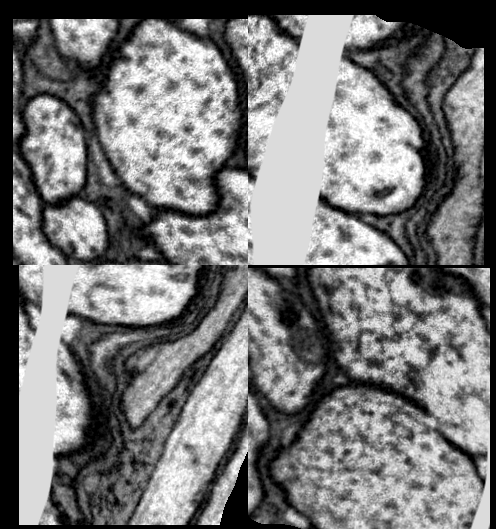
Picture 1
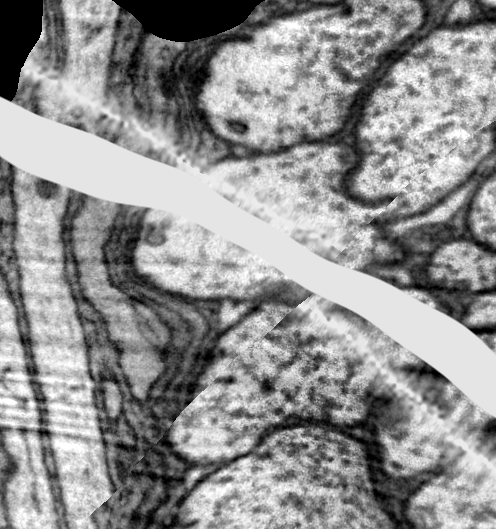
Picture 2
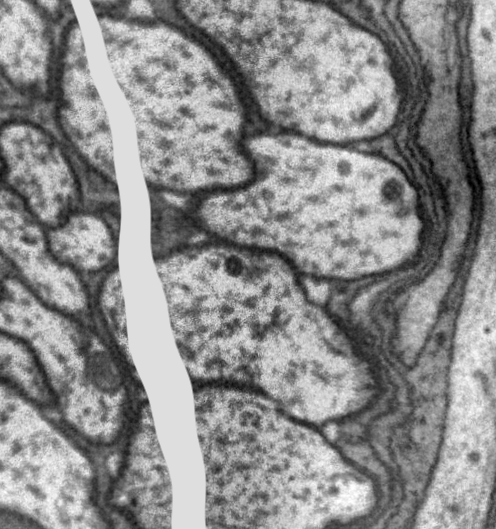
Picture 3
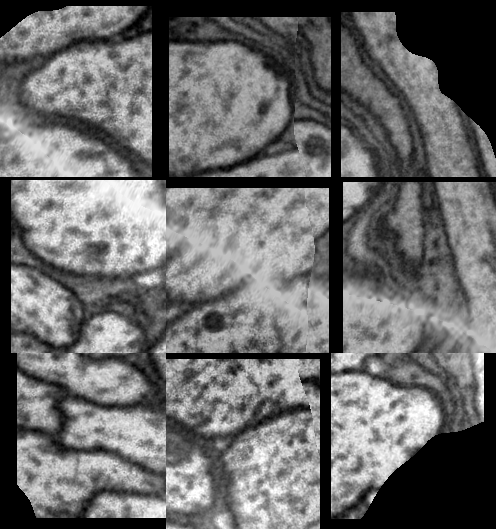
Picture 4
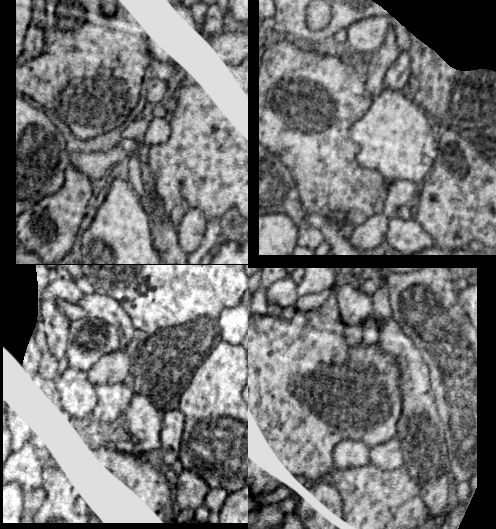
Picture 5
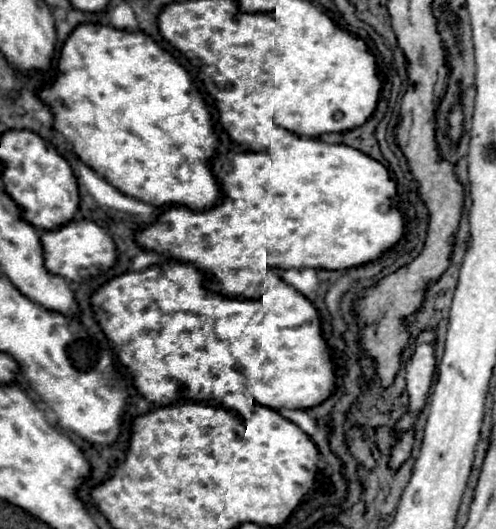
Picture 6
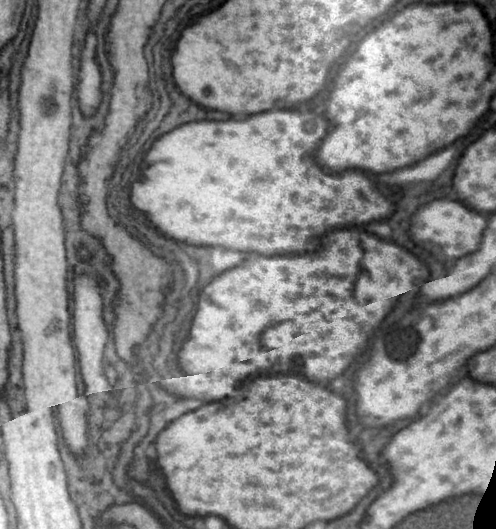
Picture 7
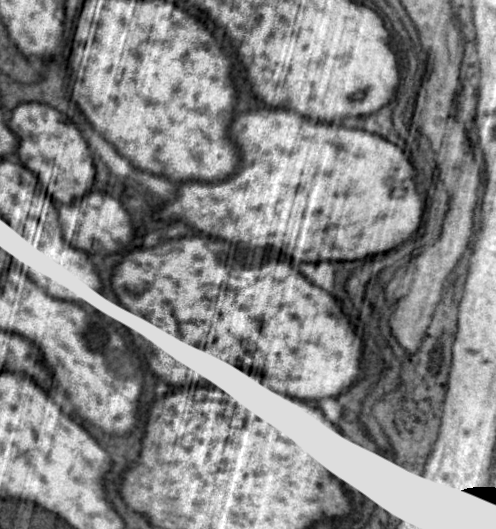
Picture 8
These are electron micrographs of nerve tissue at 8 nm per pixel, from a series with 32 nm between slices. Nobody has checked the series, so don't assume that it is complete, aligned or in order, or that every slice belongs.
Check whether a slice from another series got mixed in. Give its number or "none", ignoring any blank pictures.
5

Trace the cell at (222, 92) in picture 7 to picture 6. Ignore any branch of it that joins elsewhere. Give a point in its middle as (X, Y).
(283, 62)

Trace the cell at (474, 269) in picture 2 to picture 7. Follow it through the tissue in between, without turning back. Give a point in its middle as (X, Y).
(449, 231)

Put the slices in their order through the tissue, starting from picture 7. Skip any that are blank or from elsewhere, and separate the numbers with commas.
7, 6, 2, 8, 1, 3, 4

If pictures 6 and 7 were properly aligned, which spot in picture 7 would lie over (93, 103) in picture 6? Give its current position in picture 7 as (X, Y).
(450, 81)

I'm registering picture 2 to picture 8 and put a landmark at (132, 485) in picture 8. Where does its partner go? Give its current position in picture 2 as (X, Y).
(378, 527)

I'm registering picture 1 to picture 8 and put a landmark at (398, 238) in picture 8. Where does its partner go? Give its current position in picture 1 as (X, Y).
(154, 317)

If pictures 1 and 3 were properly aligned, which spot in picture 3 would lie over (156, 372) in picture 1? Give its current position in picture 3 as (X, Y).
(414, 311)

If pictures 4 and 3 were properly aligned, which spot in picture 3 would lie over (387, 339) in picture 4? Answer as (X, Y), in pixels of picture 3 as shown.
(340, 390)

